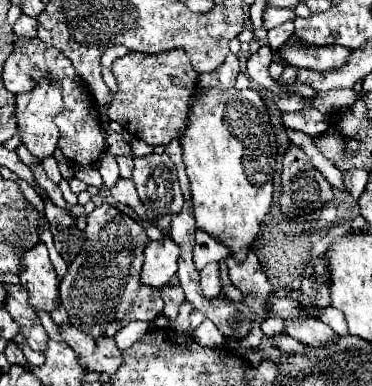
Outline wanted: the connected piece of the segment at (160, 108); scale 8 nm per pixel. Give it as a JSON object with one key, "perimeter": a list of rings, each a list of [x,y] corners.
{"perimeter":[[[173,50],[165,54],[129,52],[113,62],[111,72],[117,80],[117,94],[109,104],[107,116],[119,122],[123,130],[151,146],[169,144],[173,138],[177,138],[189,112],[189,94],[197,82],[197,72],[193,70],[185,50]]]}

